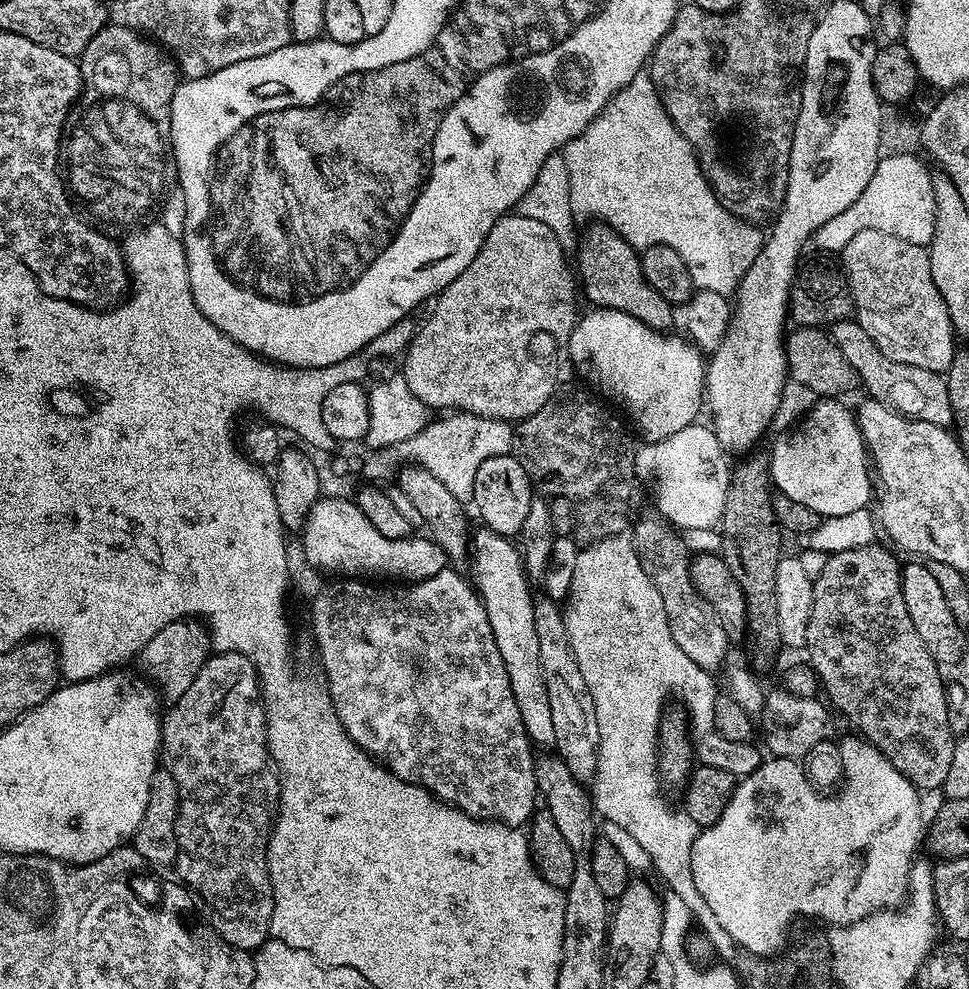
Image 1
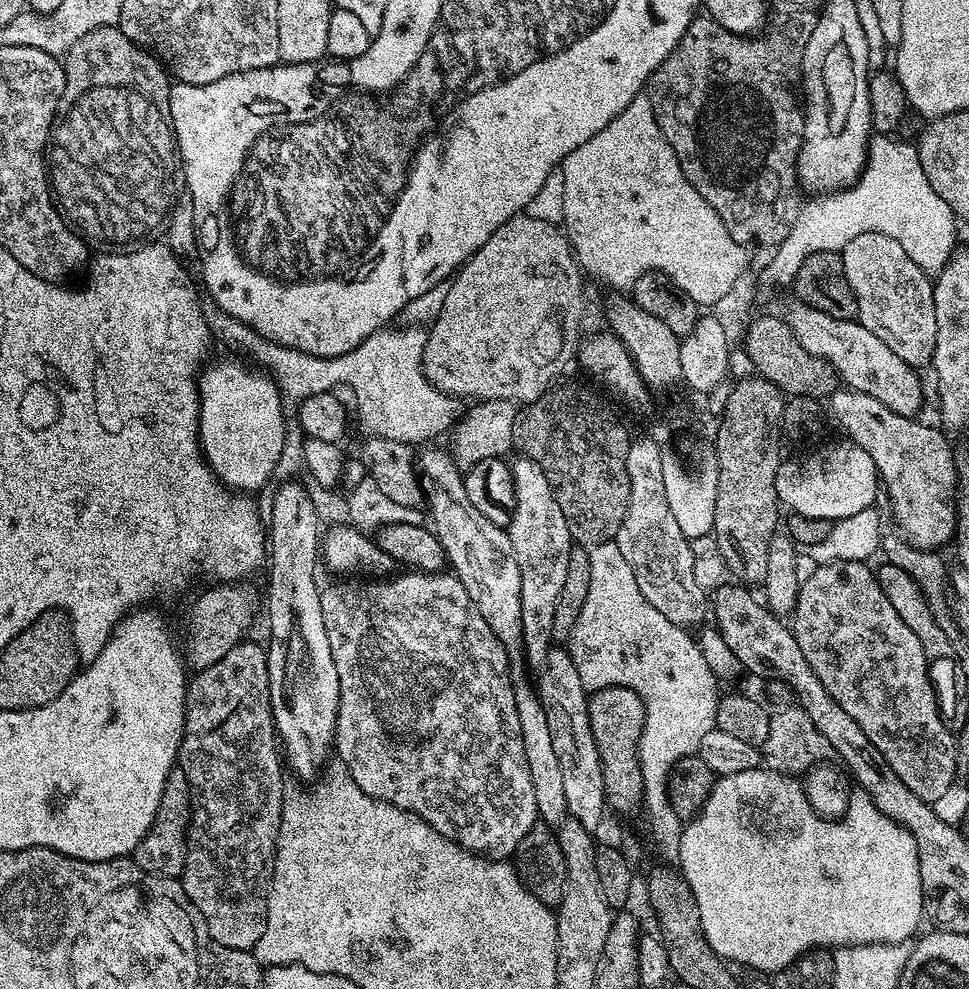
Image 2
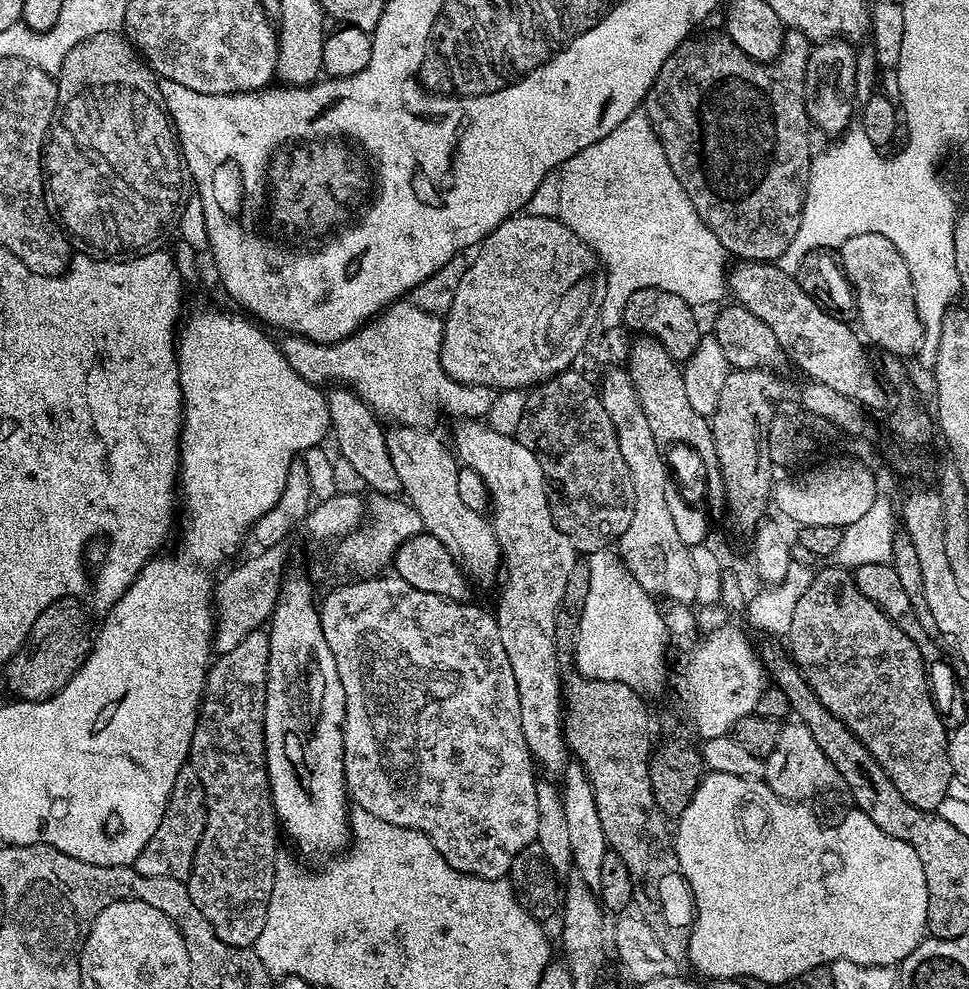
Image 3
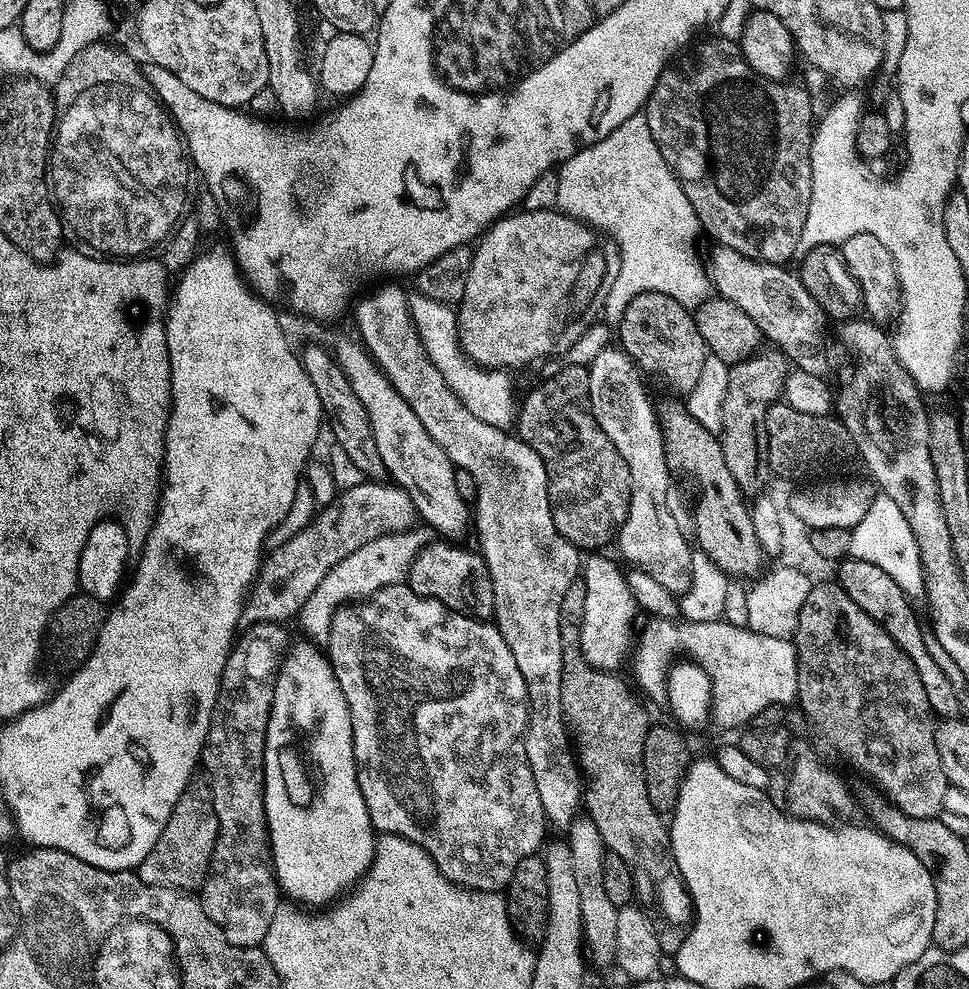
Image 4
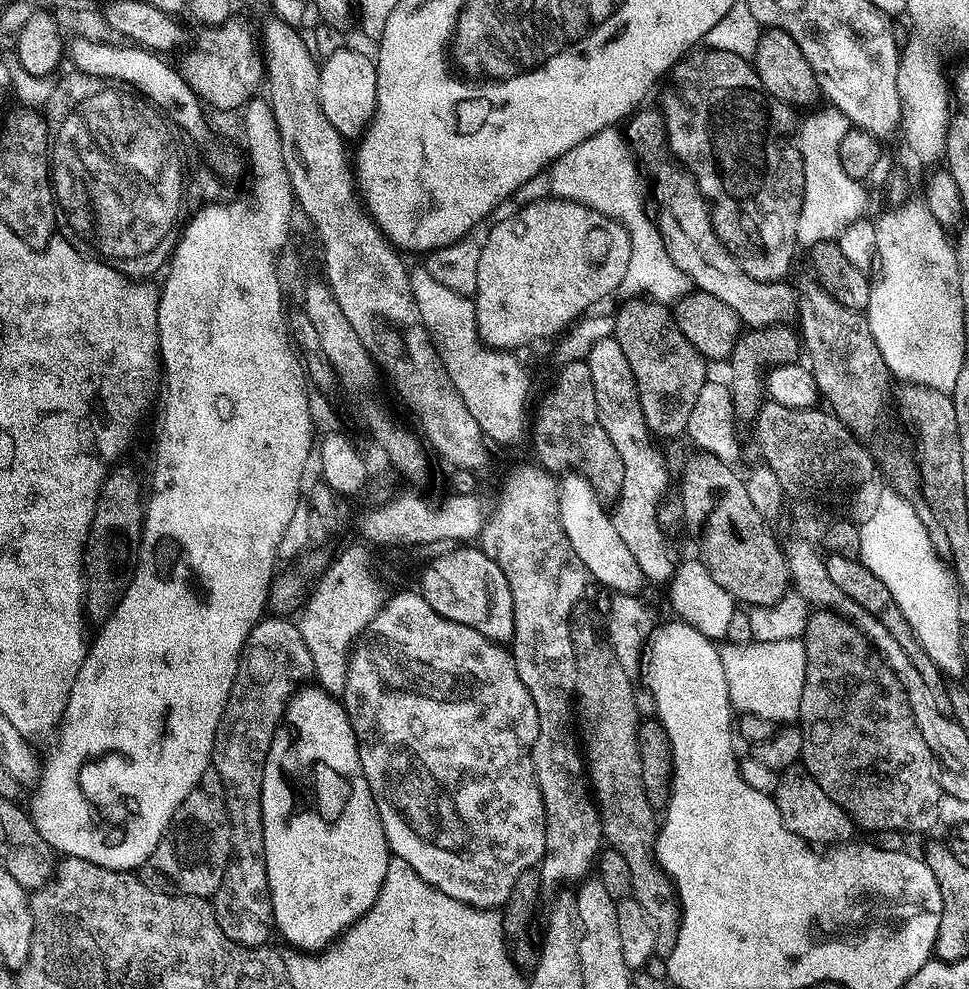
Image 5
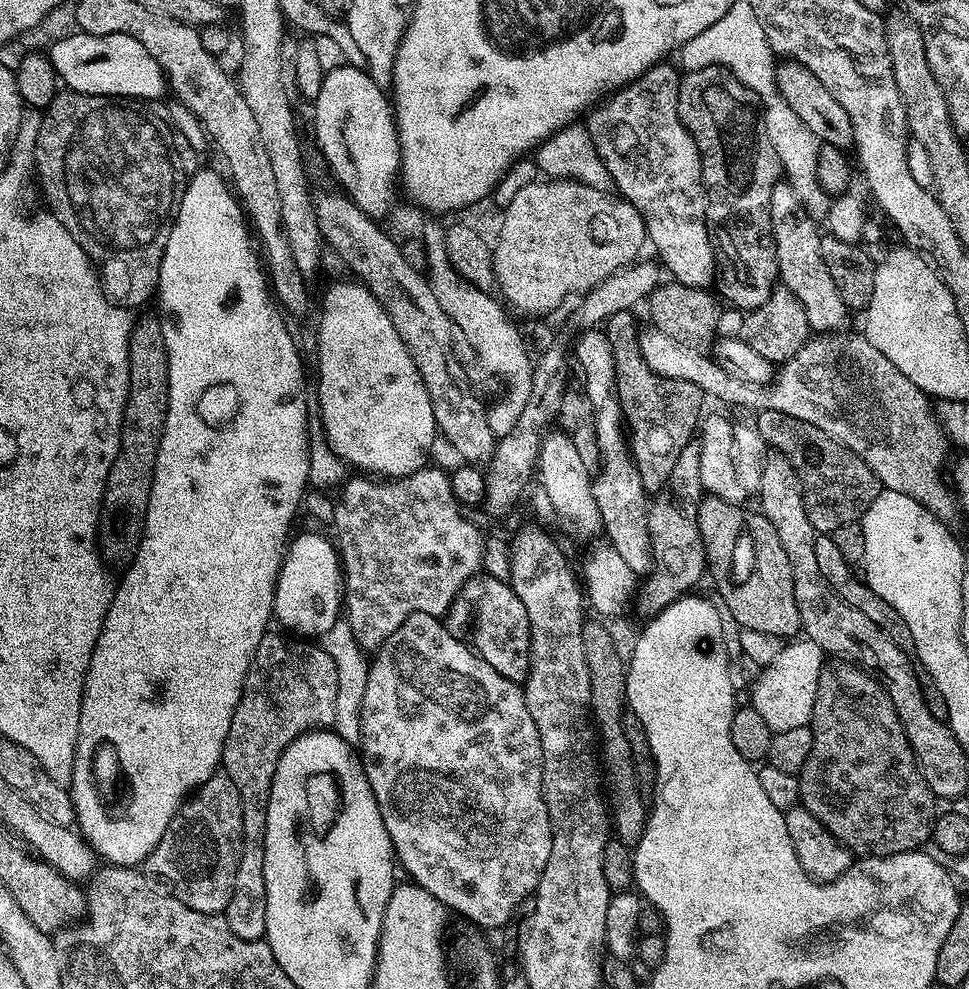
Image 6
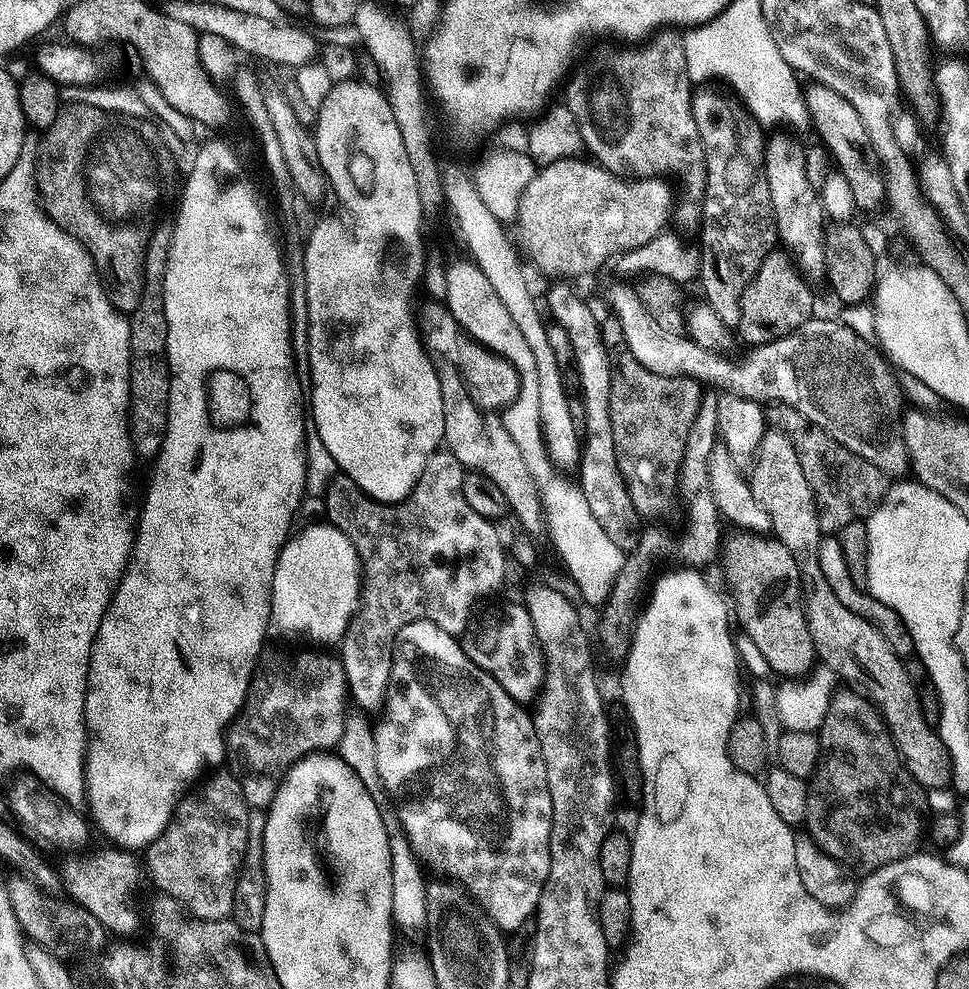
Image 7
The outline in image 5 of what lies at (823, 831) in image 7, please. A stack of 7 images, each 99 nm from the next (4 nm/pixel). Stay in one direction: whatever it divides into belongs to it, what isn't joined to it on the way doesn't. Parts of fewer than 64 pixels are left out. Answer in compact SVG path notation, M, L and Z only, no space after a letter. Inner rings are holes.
M827 610L815 611L807 617L804 635L802 637L806 650L806 682L802 686L802 706L798 717L798 727L802 738L803 771L808 773L835 804L842 806L842 810L850 817L857 829L865 828L868 832L928 832L940 820L940 781L938 779L938 765L932 756L930 746L926 746L926 738L922 738L922 730L914 722L914 714L910 710L910 702L898 682L898 678L884 663L883 659L870 647L868 640L848 620L841 619Z

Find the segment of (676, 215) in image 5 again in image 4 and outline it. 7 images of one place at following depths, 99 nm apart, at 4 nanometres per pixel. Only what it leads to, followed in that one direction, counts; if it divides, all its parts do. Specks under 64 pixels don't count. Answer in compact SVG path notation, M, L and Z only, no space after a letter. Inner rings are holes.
M716 244L713 249L706 256L706 273L715 295L734 302L738 310L746 310L761 337L779 348L799 371L824 376L828 360L824 357L824 330L820 326L822 313L806 286L802 286L799 275L787 272L788 268L779 264L751 260L724 244Z

